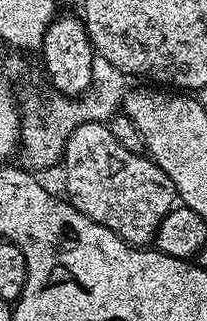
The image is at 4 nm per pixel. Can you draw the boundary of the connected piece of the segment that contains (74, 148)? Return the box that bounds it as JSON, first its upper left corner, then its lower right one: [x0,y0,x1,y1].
[64,122,174,247]

